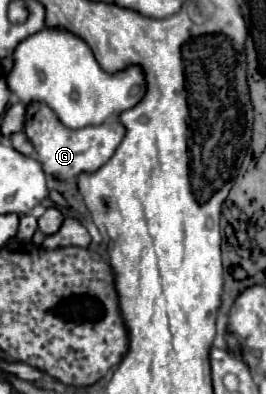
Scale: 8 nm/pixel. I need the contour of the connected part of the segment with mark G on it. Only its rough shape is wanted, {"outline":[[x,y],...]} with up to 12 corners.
{"outline":[[46,103],[24,133],[44,173],[70,179],[114,155],[126,129],[108,119],[72,131]]}

